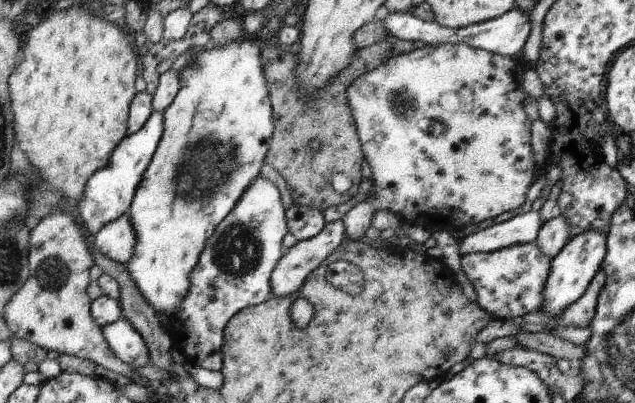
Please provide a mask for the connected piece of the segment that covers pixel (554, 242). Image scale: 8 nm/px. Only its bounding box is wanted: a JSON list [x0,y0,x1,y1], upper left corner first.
[536,212,571,259]

